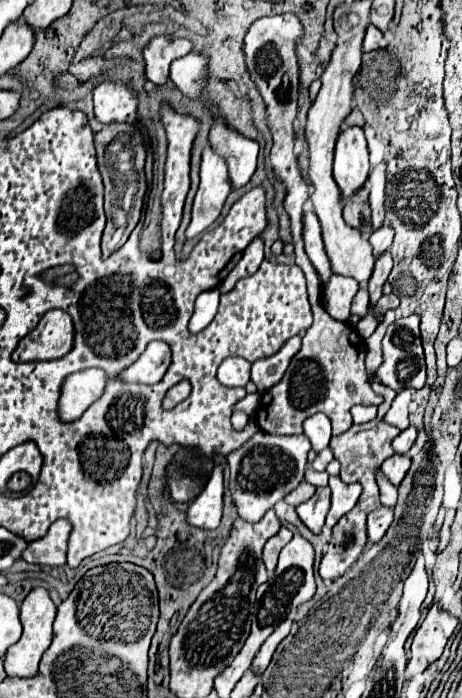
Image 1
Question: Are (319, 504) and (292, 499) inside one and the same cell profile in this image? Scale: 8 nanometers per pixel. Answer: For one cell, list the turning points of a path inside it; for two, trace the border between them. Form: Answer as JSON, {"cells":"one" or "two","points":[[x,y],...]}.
{"cells":"two","points":[[296,507],[299,504],[302,504],[303,502],[309,500],[310,497],[313,497],[313,494],[316,492],[316,487]]}

